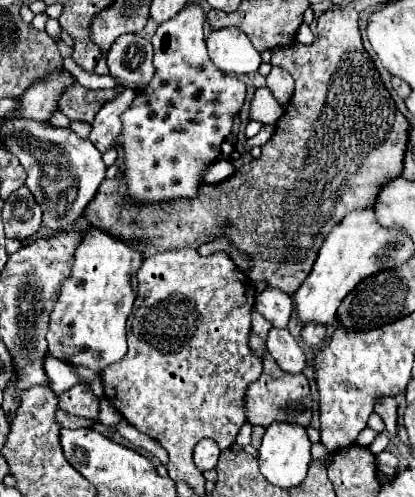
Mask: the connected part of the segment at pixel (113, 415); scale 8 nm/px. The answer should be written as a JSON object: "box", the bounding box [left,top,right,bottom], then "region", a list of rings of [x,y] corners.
{"box":[98,398,122,426],"region":[[[104,398],[100,402],[100,414],[98,414],[98,422],[104,426],[116,426],[122,420],[122,416],[118,414],[118,410],[114,406],[110,406]]]}

